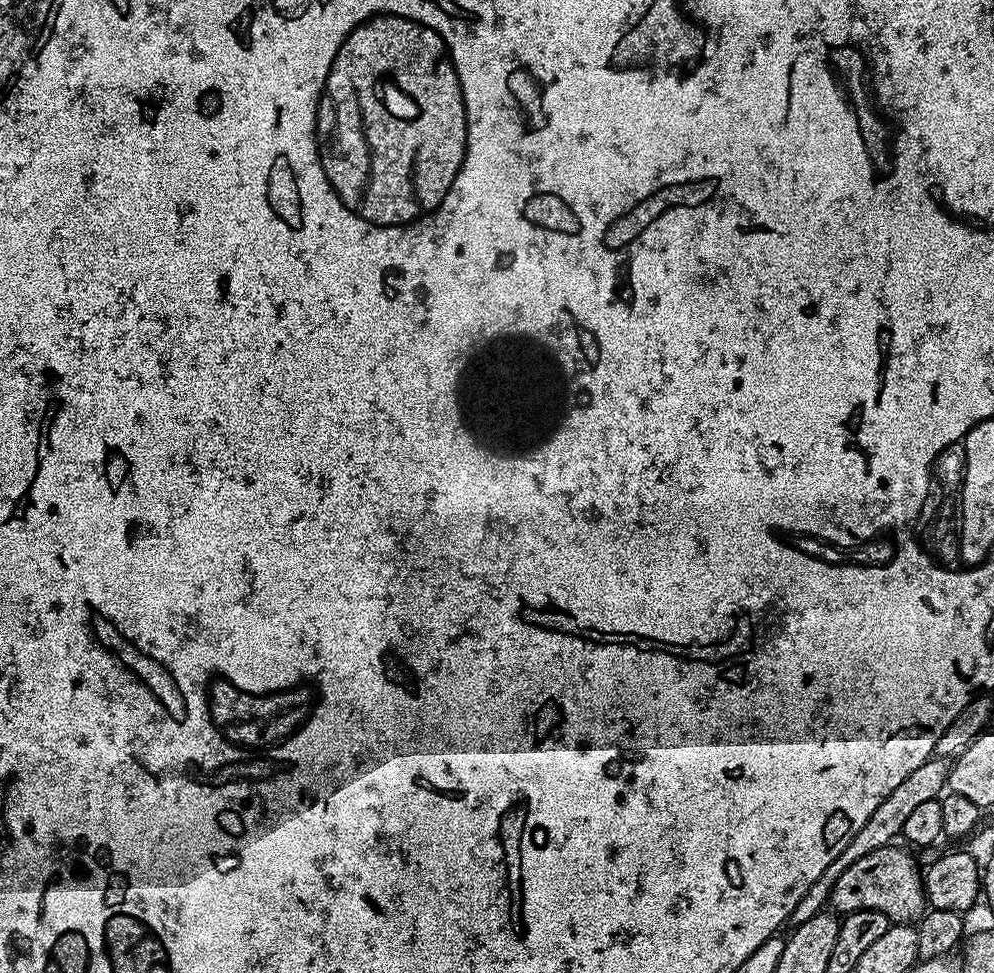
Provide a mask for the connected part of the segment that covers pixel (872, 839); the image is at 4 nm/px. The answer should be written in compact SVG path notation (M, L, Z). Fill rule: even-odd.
M930 759L922 766L918 766L918 770L914 770L914 774L909 774L895 790L890 790L890 794L886 794L886 798L882 798L878 810L874 810L874 814L870 814L870 818L866 818L866 826L862 826L862 830L858 830L858 834L854 834L854 838L850 838L850 846L846 846L846 850L842 850L842 854L838 854L838 858L834 858L830 862L830 866L826 866L826 870L822 870L822 878L818 878L818 882L814 882L810 886L810 890L806 890L802 902L798 902L798 906L794 906L790 917L791 923L798 925L807 922L809 918L814 918L814 914L825 911L832 895L834 882L838 882L838 878L842 878L842 870L846 870L846 866L854 866L854 862L858 862L858 858L866 858L866 854L874 854L874 850L889 847L895 841L892 839L903 833L906 817L918 806L922 806L922 802L935 800L945 791L951 769L952 765L947 759Z

